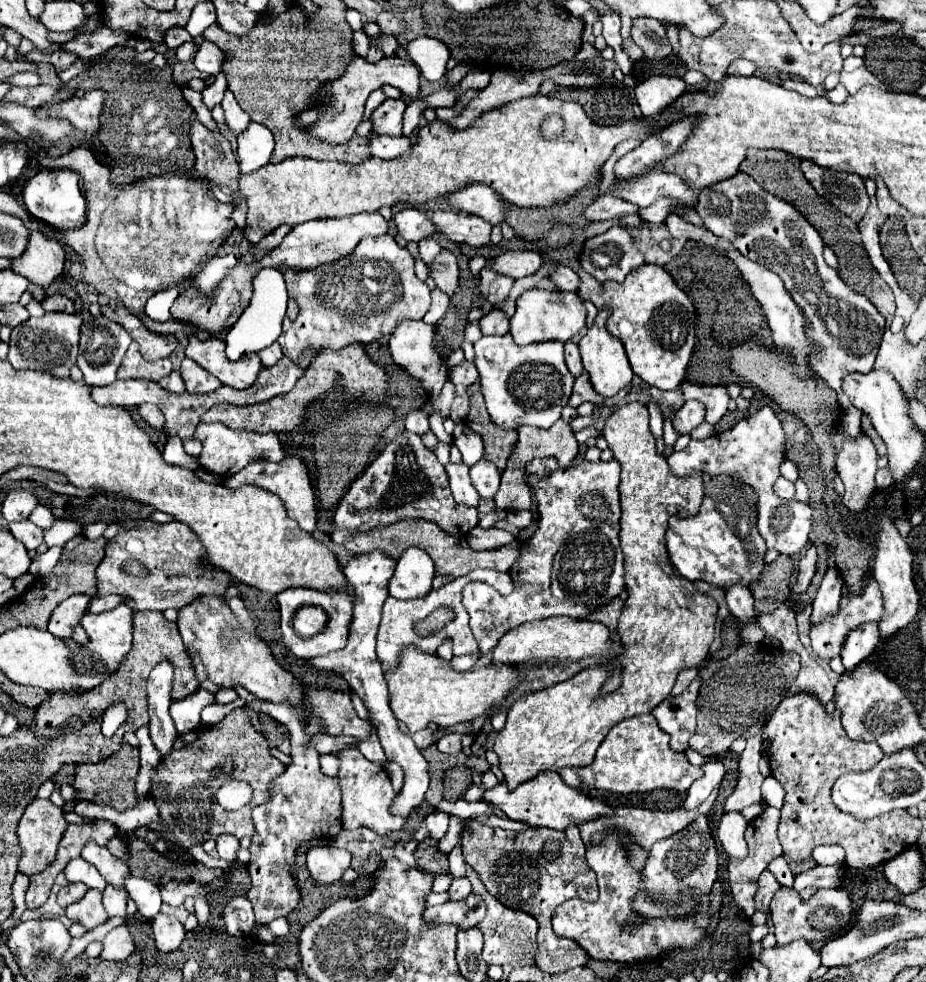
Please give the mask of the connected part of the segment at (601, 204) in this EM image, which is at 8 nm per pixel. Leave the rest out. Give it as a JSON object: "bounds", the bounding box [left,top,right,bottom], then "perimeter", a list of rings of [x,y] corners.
{"bounds":[583,193,637,221],"perimeter":[[[601,193],[595,197],[597,201],[593,201],[591,205],[587,205],[583,209],[583,217],[587,221],[605,221],[609,217],[623,217],[623,215],[635,215],[637,213],[637,205],[623,201],[619,197],[613,197],[611,193]]]}

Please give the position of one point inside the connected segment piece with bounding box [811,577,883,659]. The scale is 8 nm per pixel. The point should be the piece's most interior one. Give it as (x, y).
(827, 640)

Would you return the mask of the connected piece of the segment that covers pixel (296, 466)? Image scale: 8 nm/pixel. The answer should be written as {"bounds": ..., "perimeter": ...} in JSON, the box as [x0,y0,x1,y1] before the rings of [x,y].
{"bounds":[225,455,317,533],"perimeter":[[[289,455],[289,457],[285,457],[285,461],[281,461],[277,465],[273,465],[269,461],[253,461],[245,469],[241,469],[241,473],[235,473],[233,477],[225,479],[225,485],[231,487],[231,489],[243,487],[243,485],[255,485],[259,489],[265,489],[265,491],[277,495],[285,503],[285,509],[287,509],[289,517],[295,519],[303,531],[313,533],[313,529],[317,525],[317,519],[315,519],[315,495],[313,495],[313,489],[311,489],[307,467],[299,457]]]}

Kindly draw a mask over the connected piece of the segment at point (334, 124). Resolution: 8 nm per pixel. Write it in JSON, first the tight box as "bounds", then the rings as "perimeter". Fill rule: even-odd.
{"bounds":[307,57,421,145],"perimeter":[[[355,57],[353,63],[345,69],[345,73],[337,81],[333,81],[331,85],[323,85],[311,97],[311,107],[321,109],[323,117],[315,125],[309,125],[307,131],[311,131],[319,139],[335,143],[335,145],[345,143],[349,137],[355,135],[355,127],[363,119],[361,113],[363,113],[363,107],[365,107],[365,101],[367,101],[369,93],[383,87],[383,85],[397,87],[403,95],[415,99],[421,91],[421,87],[419,87],[419,69],[415,69],[415,65],[409,59],[401,59],[401,57],[385,57],[377,65],[367,63],[361,57]]]}

